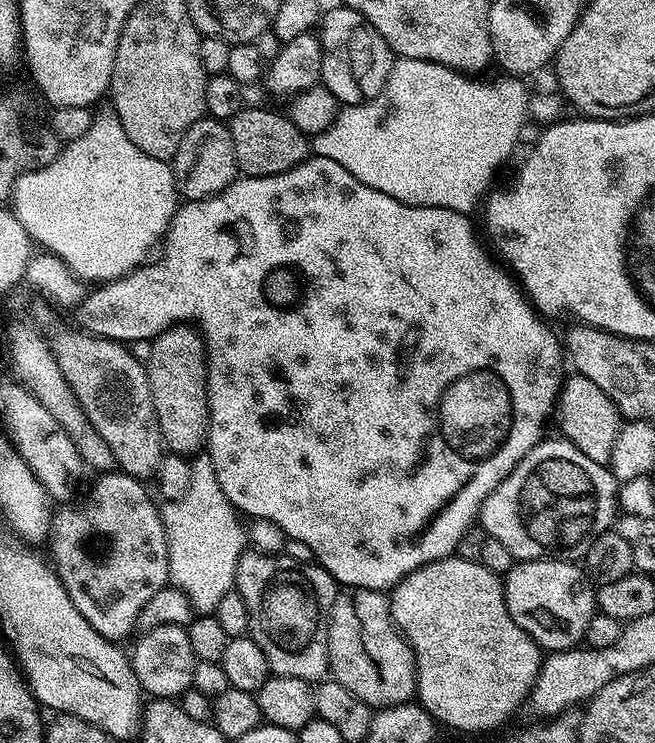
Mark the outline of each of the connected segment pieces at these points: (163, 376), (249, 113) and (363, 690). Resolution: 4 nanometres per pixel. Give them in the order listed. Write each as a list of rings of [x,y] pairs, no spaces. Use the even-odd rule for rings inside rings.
[[[178,324],[157,336],[149,348],[152,349],[146,355],[146,367],[150,378],[150,394],[154,398],[154,414],[158,414],[164,447],[169,453],[181,452],[191,457],[205,447],[208,439],[208,357],[204,351],[204,337],[195,327]]]
[[[246,106],[227,121],[230,138],[234,142],[236,167],[246,176],[282,174],[310,155],[310,140],[283,111],[271,112],[268,108]]]
[[[341,587],[328,616],[328,667],[331,679],[346,686],[373,710],[407,704],[416,696],[416,656],[392,622],[392,606],[383,591]]]

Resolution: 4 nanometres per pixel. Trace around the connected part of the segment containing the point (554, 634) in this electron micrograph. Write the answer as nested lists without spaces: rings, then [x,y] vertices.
[[[522,560],[513,563],[504,577],[504,597],[506,610],[510,610],[510,618],[530,634],[530,638],[539,644],[541,649],[549,653],[565,652],[567,648],[575,648],[583,641],[586,626],[590,626],[590,618],[595,616],[596,588],[587,571],[579,563],[570,560]]]

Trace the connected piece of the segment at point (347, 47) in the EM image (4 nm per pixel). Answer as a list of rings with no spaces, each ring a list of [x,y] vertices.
[[[337,6],[323,13],[322,23],[318,28],[322,44],[322,70],[320,78],[323,87],[334,94],[341,105],[351,106],[372,100],[377,92],[386,86],[386,78],[394,63],[394,53],[388,43],[366,22],[358,10]]]

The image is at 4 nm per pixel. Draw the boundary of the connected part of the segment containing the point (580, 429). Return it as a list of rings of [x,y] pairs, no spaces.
[[[572,374],[561,383],[554,416],[555,419],[560,419],[560,428],[564,431],[561,432],[563,439],[578,446],[578,450],[582,450],[582,454],[586,454],[586,458],[591,458],[593,462],[609,463],[618,440],[622,417],[611,398],[602,394],[602,390],[598,390],[598,386],[590,382],[590,378]]]

